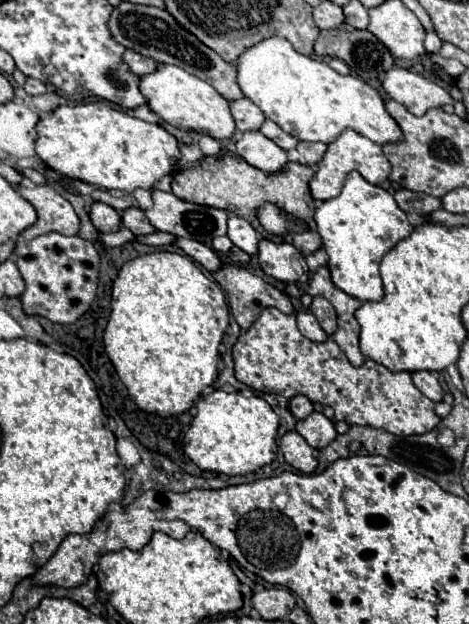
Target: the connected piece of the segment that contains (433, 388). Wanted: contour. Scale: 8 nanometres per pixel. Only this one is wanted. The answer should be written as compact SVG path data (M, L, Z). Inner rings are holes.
M420 370L420 372L414 372L412 374L412 380L416 384L416 388L426 394L432 402L440 402L442 400L442 388L440 388L440 382L438 378L434 376L434 372L428 372L428 370Z

